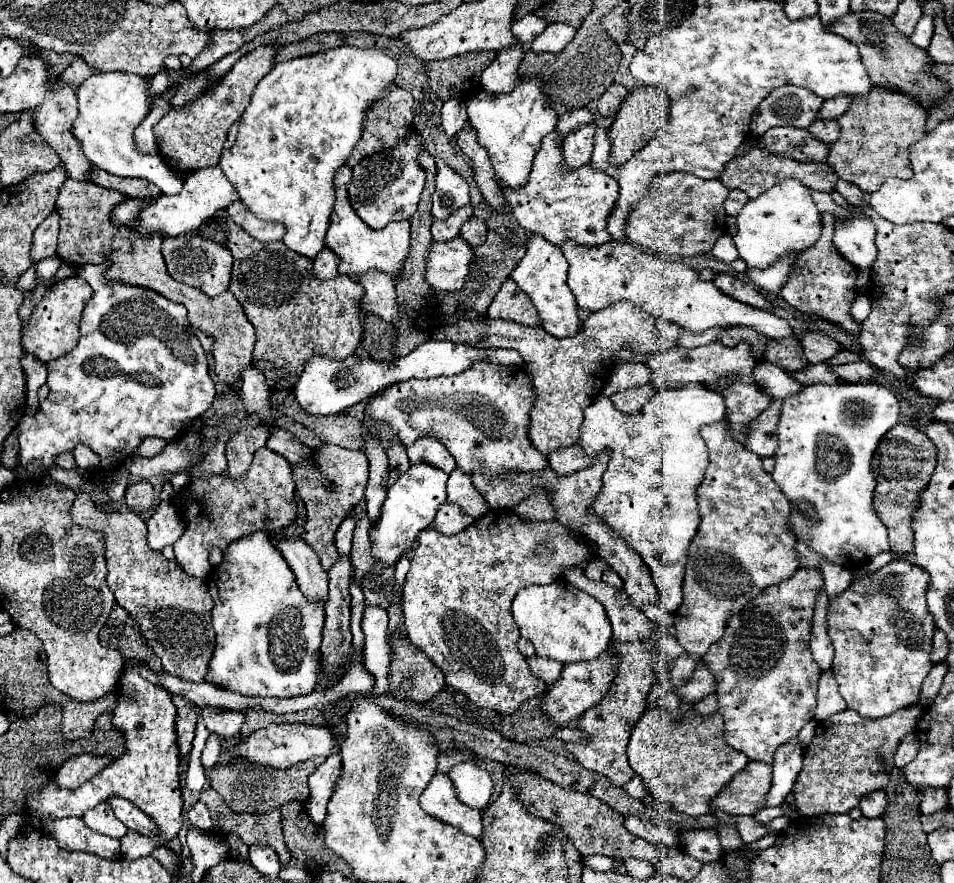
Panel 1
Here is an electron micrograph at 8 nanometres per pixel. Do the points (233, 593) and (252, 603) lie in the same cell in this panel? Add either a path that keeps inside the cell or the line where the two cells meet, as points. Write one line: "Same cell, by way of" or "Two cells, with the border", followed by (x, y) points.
Same cell, by way of (242, 600)

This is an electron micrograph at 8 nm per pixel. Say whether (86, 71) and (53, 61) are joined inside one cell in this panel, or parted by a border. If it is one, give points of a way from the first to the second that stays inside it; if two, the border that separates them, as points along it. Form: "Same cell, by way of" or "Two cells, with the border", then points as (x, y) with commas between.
Two cells, with the border (56, 81), (57, 77), (68, 66), (70, 66), (70, 64), (72, 64), (74, 60), (81, 58)

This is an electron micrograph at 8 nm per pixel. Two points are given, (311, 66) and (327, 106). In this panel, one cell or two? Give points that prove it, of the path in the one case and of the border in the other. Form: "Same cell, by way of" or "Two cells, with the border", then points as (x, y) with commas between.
Same cell, by way of (324, 100)

